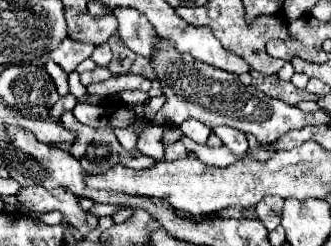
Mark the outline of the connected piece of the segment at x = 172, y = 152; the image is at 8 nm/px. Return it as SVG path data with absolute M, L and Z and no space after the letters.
M181 141L170 144L165 149L165 160L174 161L177 159L185 158L186 148Z

